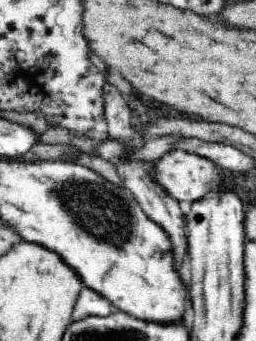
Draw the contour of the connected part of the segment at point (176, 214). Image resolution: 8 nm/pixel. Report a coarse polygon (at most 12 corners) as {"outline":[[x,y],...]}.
{"outline":[[120,162],[117,173],[134,200],[172,244],[174,268],[188,248],[178,202],[150,178],[151,162]]}

